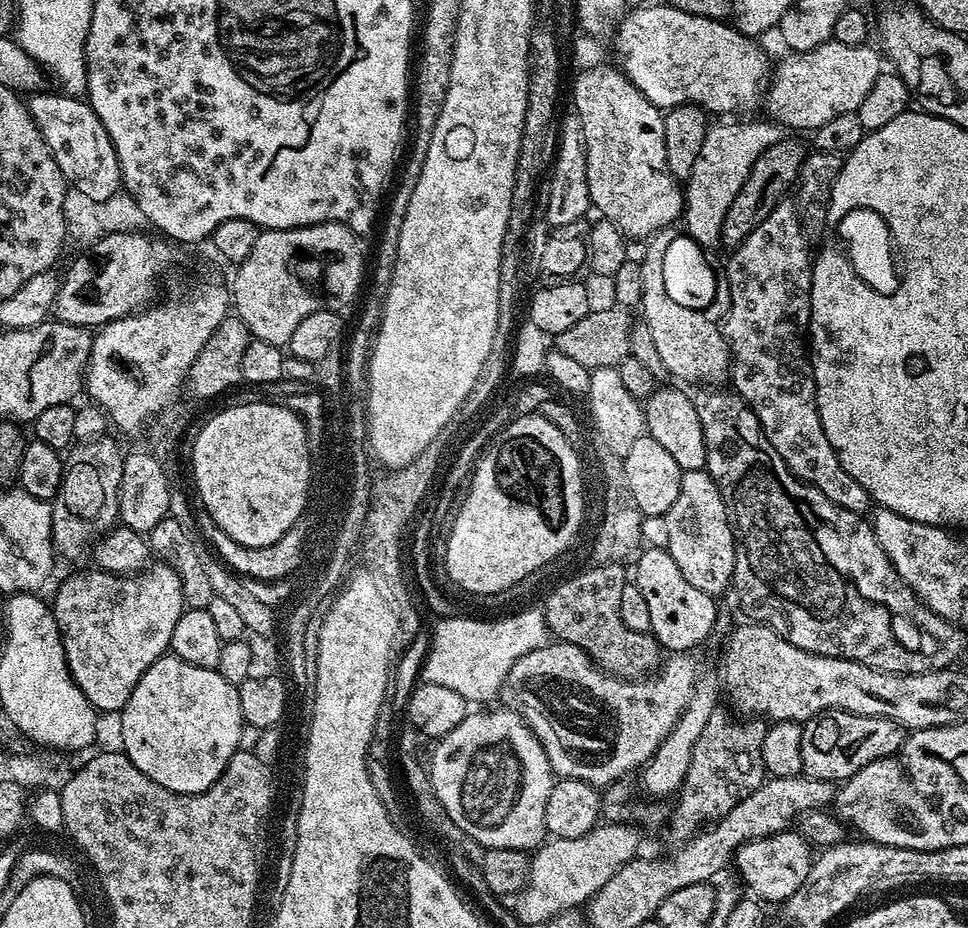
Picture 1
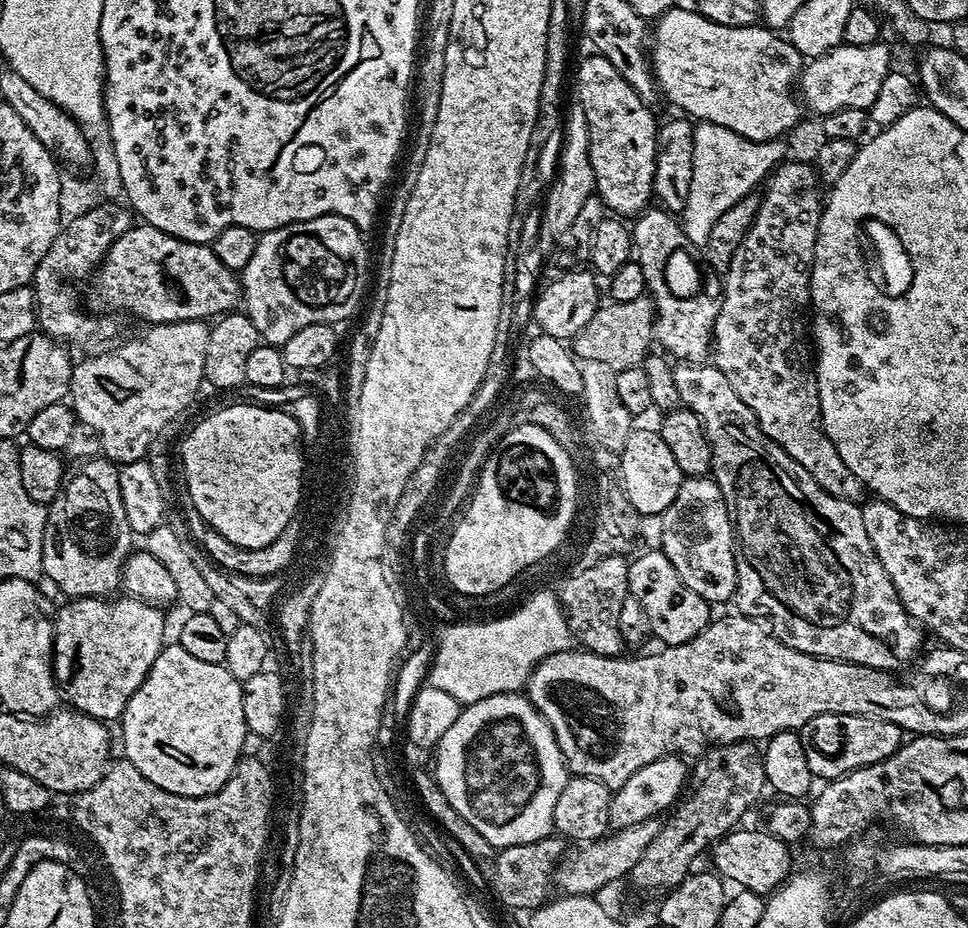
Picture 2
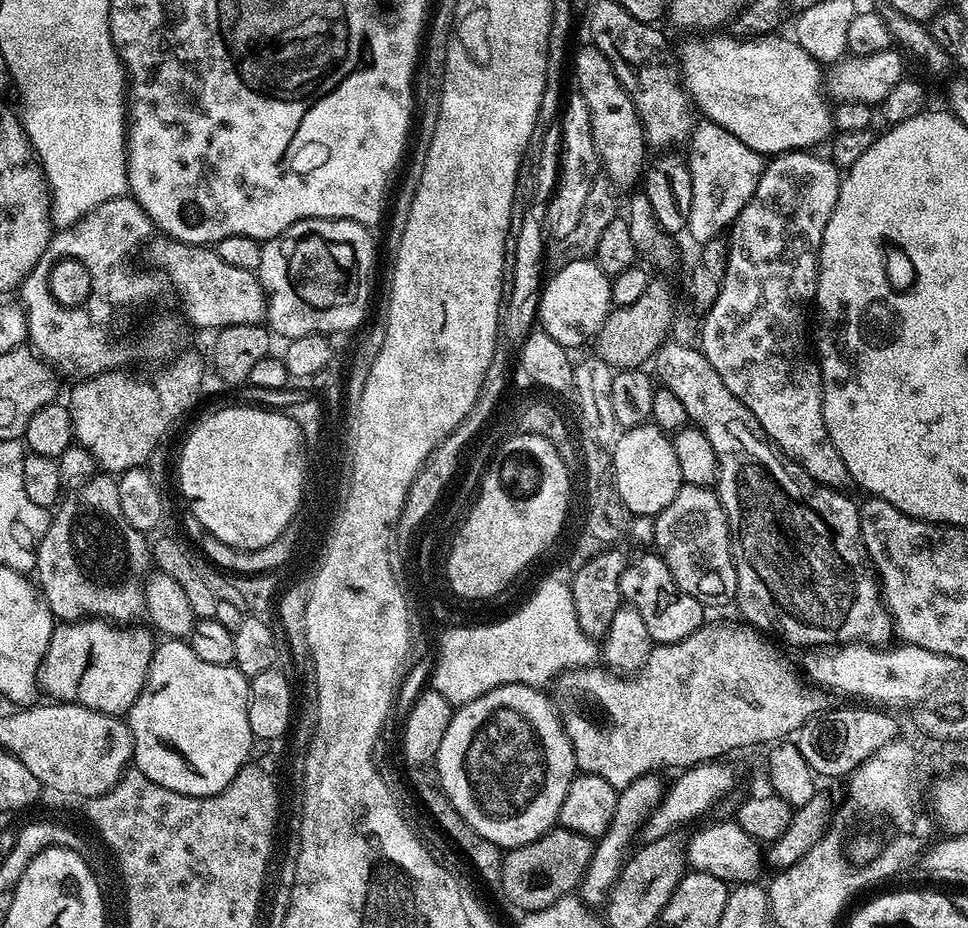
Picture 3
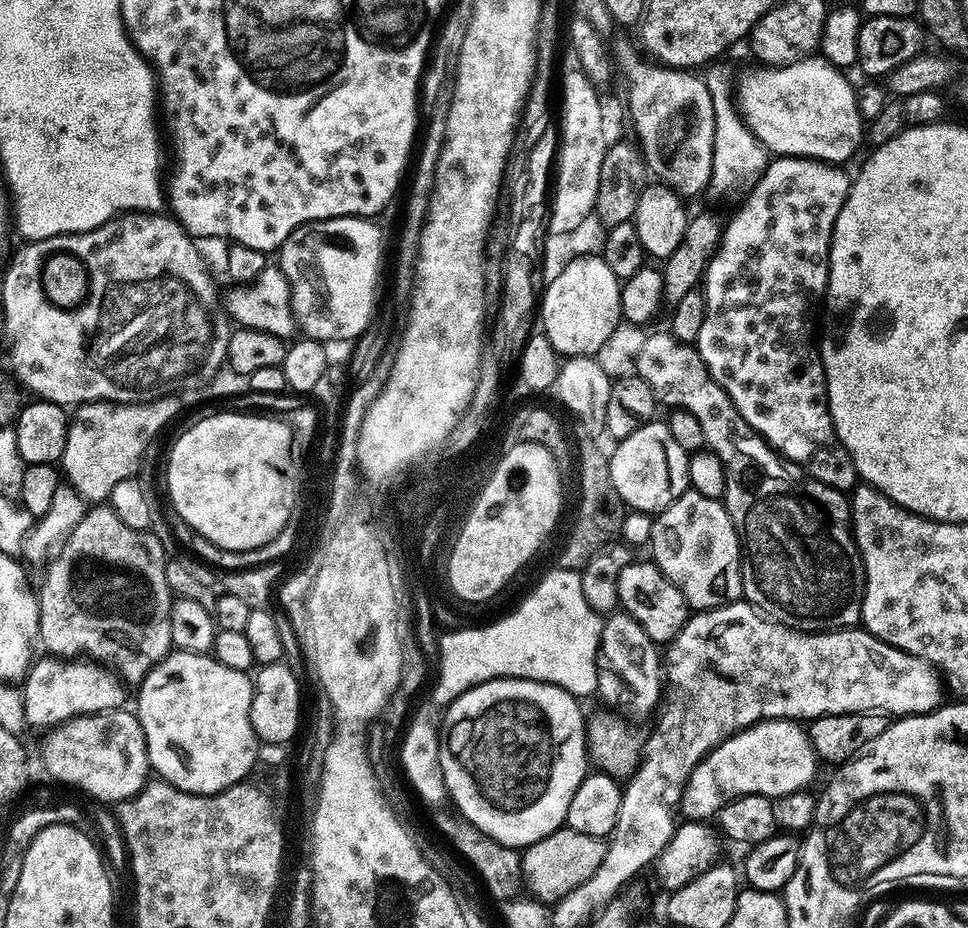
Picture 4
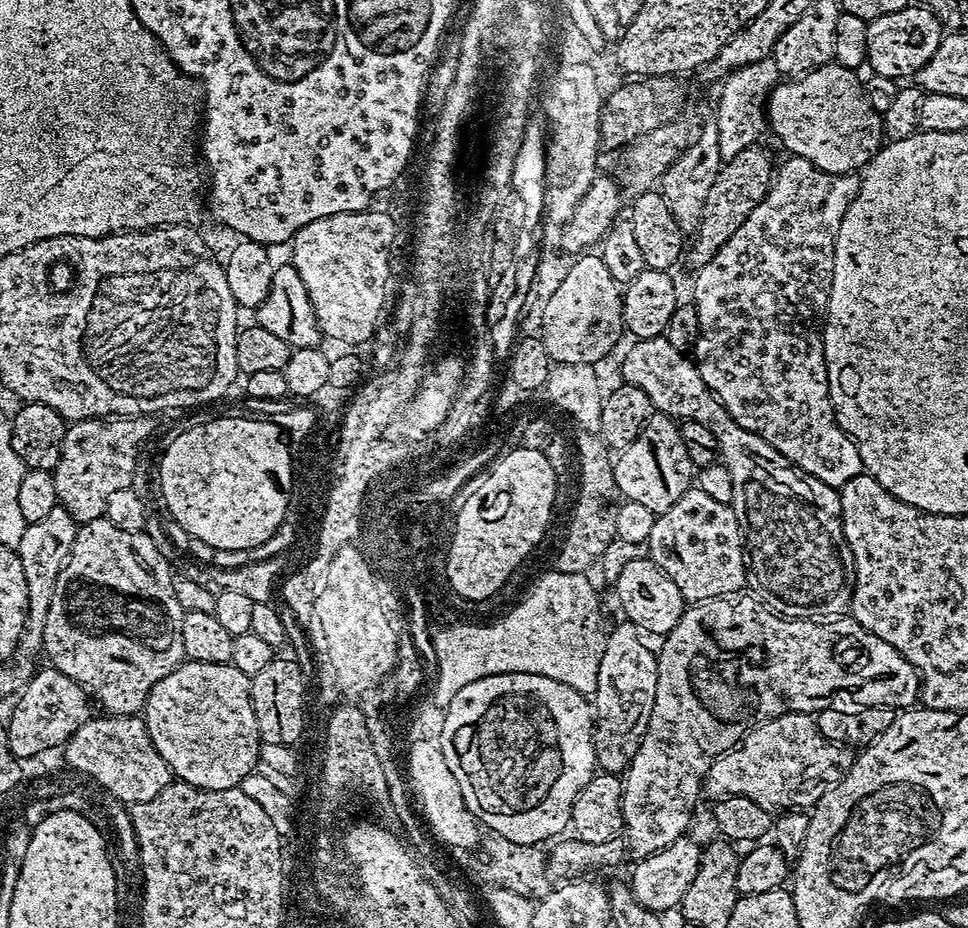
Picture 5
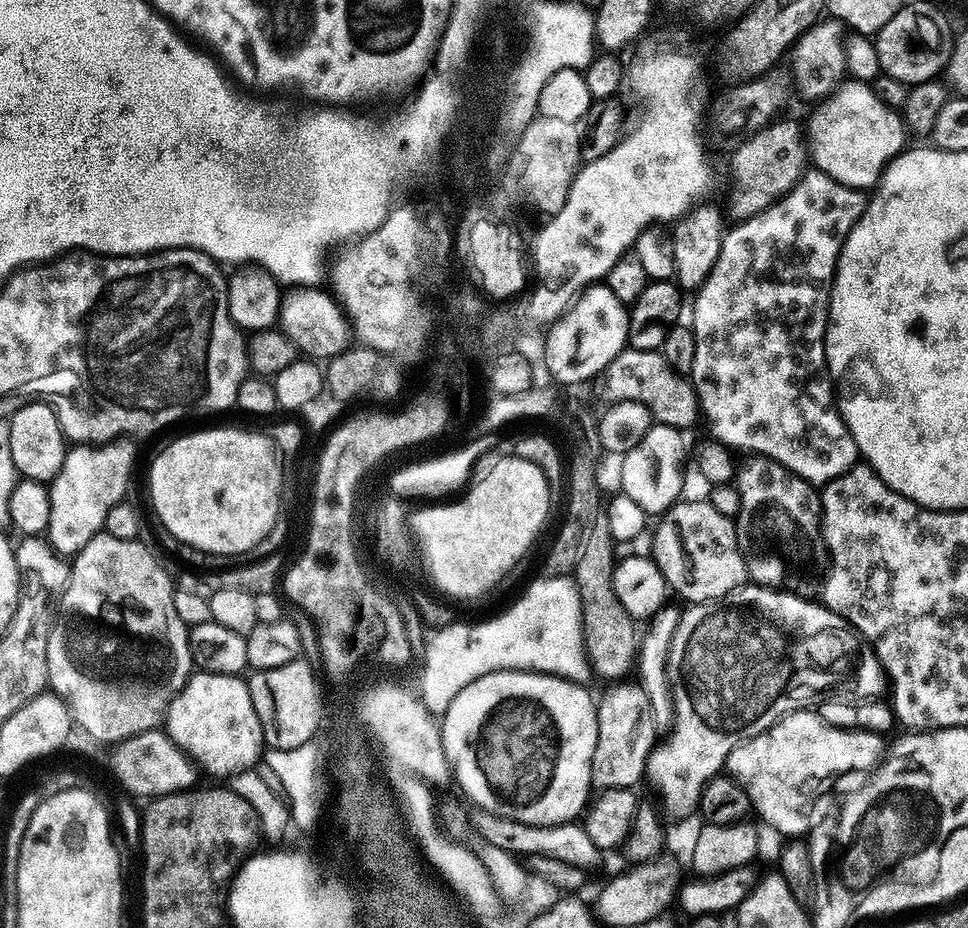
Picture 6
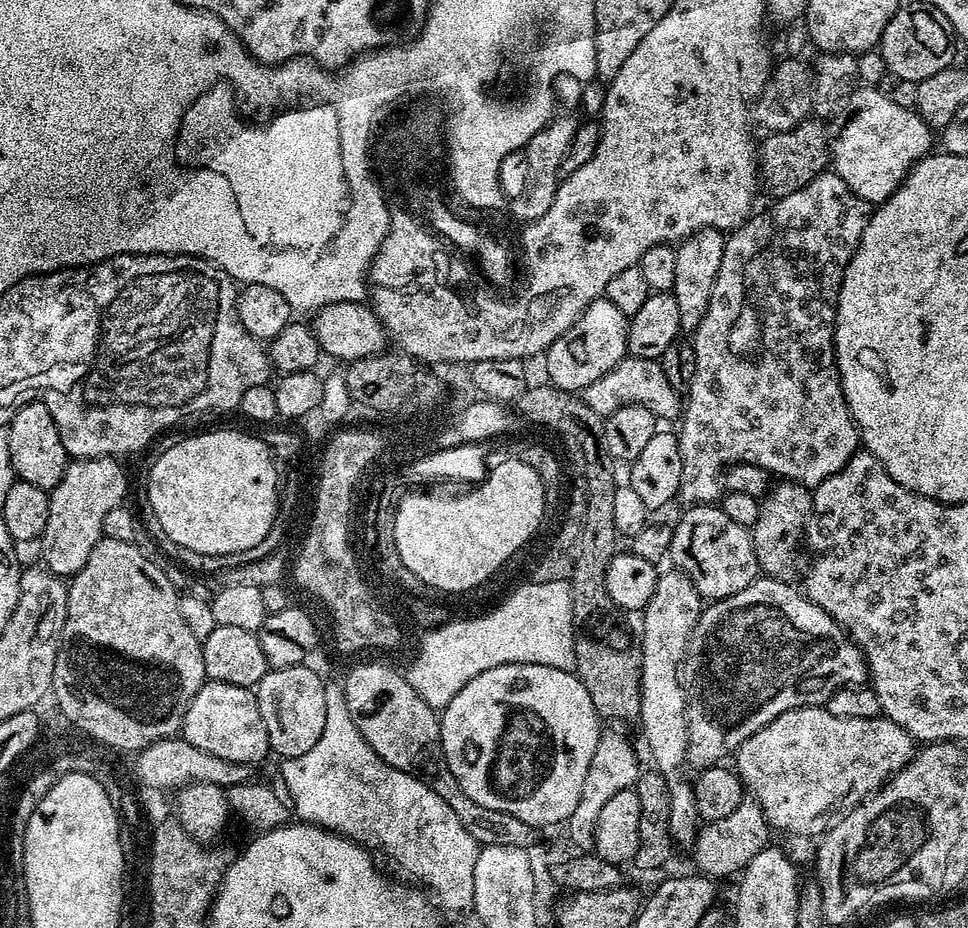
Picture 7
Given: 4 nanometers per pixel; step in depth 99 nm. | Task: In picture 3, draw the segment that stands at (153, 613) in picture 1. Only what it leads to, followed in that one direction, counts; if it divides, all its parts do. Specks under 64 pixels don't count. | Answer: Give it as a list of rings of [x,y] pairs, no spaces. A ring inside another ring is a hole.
[[[99,618],[53,627],[50,646],[40,663],[38,684],[43,695],[45,692],[53,701],[81,704],[95,712],[127,713],[144,689],[154,651],[151,631],[131,632],[128,628],[109,626]]]

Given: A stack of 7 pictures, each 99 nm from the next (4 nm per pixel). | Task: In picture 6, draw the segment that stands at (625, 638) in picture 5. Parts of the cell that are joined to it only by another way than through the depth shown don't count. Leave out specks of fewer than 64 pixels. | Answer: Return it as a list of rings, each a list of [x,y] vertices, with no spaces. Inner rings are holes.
[[[624,682],[613,683],[609,687],[613,688],[604,697],[599,697],[596,705],[598,742],[592,759],[592,782],[600,790],[635,789],[636,783],[645,779],[648,755],[658,743],[656,732],[652,729],[653,709],[648,703],[647,690],[639,682],[620,683]]]

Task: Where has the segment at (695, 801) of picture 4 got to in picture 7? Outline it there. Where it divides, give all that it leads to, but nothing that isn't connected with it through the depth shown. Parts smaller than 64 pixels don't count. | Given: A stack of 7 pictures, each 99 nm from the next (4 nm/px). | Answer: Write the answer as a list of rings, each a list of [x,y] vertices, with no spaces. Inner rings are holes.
[[[813,706],[810,708],[795,708],[794,710],[786,710],[782,714],[778,714],[778,718],[774,718],[774,722],[770,722],[766,726],[762,726],[762,730],[758,730],[750,738],[746,738],[746,742],[742,742],[734,753],[734,770],[740,775],[745,789],[750,793],[751,799],[759,804],[764,811],[764,816],[768,819],[769,825],[773,829],[781,828],[784,832],[808,832],[816,823],[819,822],[820,816],[824,816],[839,800],[844,800],[853,792],[858,798],[867,797],[869,794],[879,792],[895,773],[902,769],[912,761],[914,755],[914,741],[910,734],[906,734],[906,730],[902,730],[902,726],[898,726],[892,720],[887,718],[877,718],[867,720],[866,718],[838,718],[834,714],[828,712],[827,707]]]

